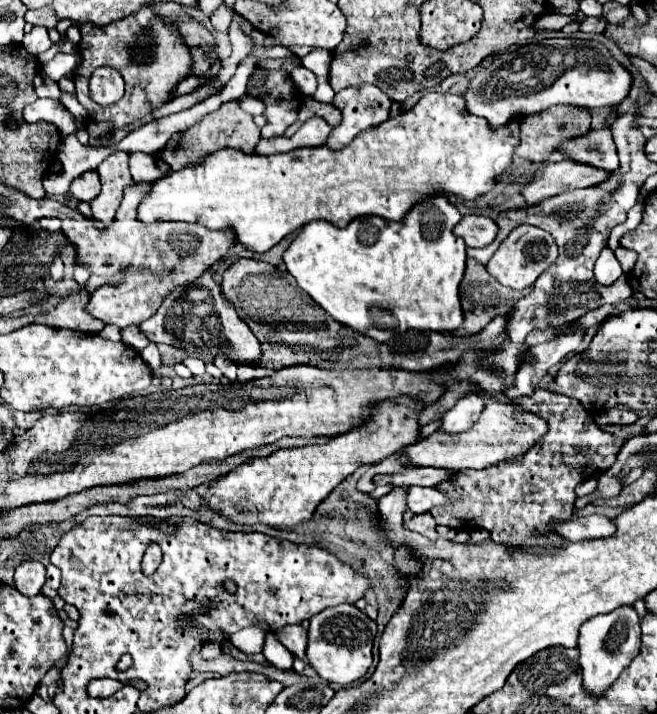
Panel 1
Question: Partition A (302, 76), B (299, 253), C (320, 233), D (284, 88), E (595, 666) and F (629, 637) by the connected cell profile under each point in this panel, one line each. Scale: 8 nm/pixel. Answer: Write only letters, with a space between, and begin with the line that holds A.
A
B C
D
E F

